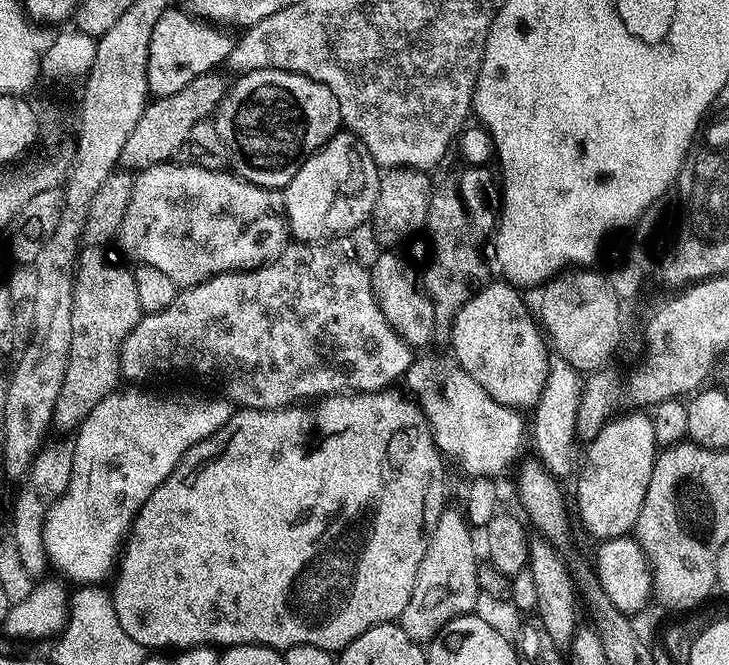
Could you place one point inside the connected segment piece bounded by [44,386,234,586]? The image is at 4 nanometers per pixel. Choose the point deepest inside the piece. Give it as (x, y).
(130, 442)

